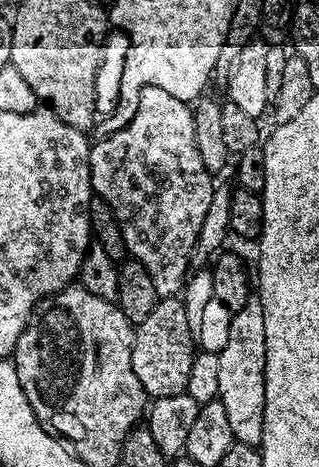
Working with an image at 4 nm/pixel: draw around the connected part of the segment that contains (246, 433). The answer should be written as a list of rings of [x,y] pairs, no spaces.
[[[256,298],[247,300],[239,312],[230,317],[228,342],[224,350],[218,353],[220,362],[220,390],[218,399],[228,414],[228,426],[232,426],[235,441],[240,444],[261,445],[264,430],[264,382],[266,381],[266,339],[264,338],[264,310]]]

